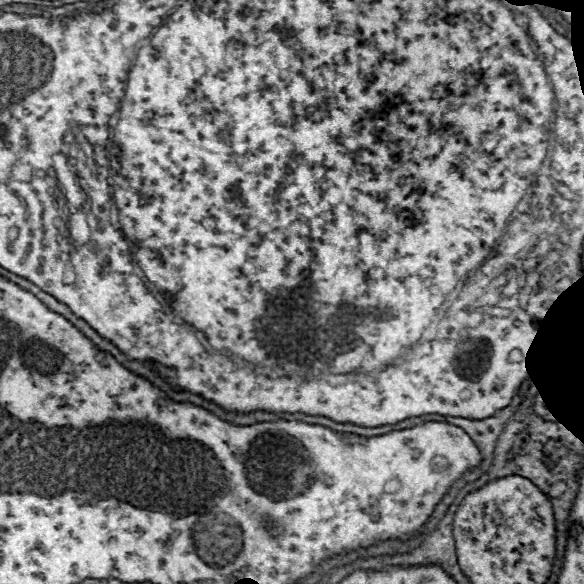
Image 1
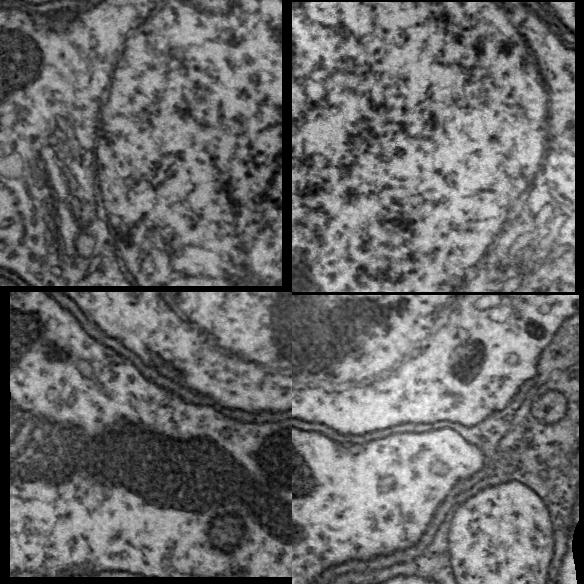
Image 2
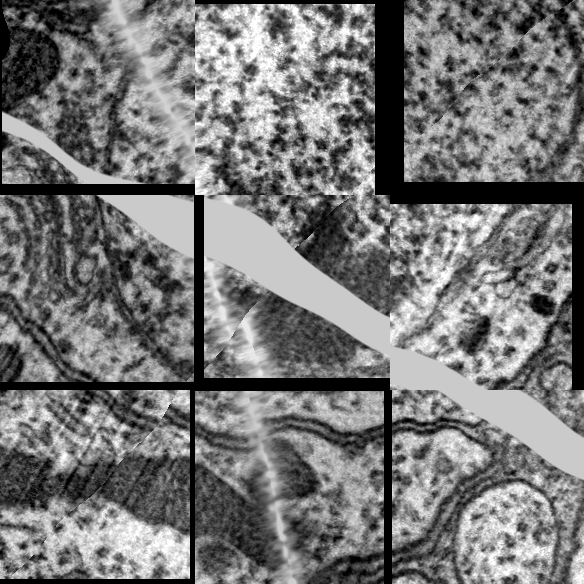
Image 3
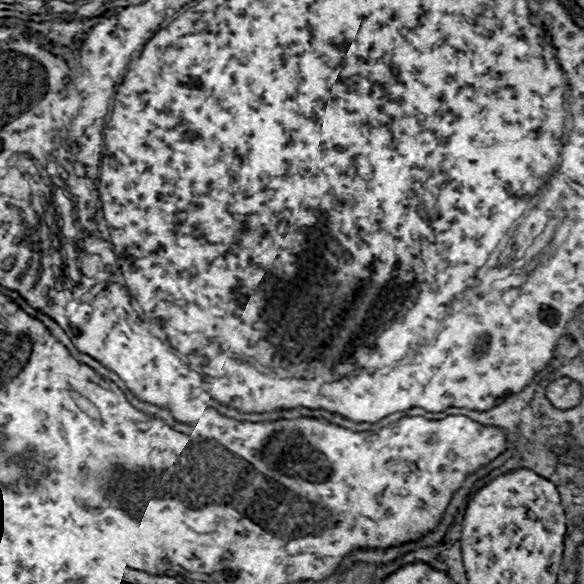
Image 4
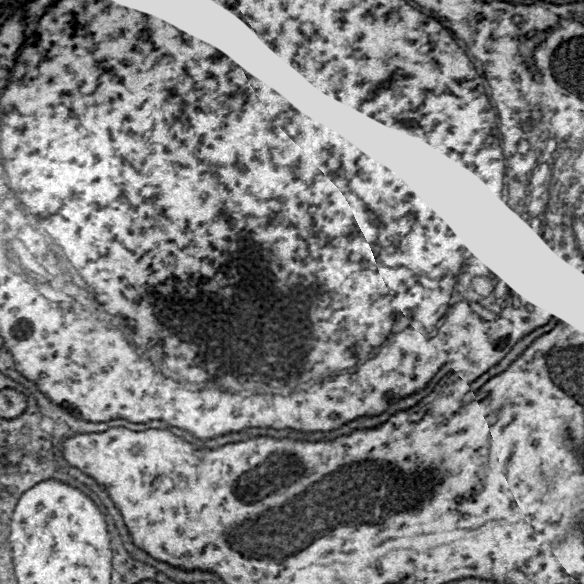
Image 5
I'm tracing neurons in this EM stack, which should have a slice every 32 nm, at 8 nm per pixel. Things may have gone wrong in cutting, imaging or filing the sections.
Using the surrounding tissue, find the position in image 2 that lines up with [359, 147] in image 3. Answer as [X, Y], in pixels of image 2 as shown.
[366, 163]

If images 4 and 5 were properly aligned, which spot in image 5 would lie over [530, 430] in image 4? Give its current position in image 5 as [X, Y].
[44, 438]

